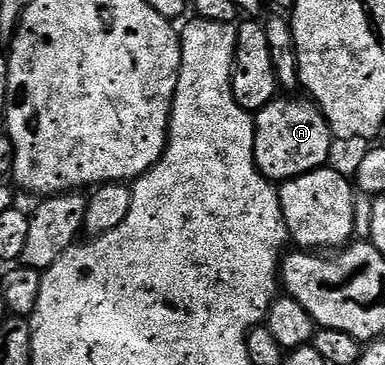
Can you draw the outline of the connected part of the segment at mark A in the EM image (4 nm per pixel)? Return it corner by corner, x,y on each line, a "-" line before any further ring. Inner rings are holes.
310,99
282,100
266,104
255,117
255,165
272,182
292,180
324,167
331,156
333,137
323,112

